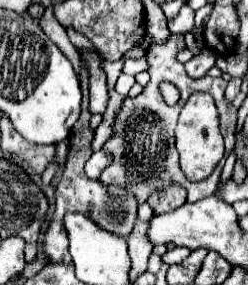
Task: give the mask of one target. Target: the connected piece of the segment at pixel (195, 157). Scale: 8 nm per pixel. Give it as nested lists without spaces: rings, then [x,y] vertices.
[[[191,95],[185,103],[175,129],[177,151],[182,171],[190,181],[206,179],[225,153],[224,140],[219,130],[219,117],[215,103],[207,95]]]

